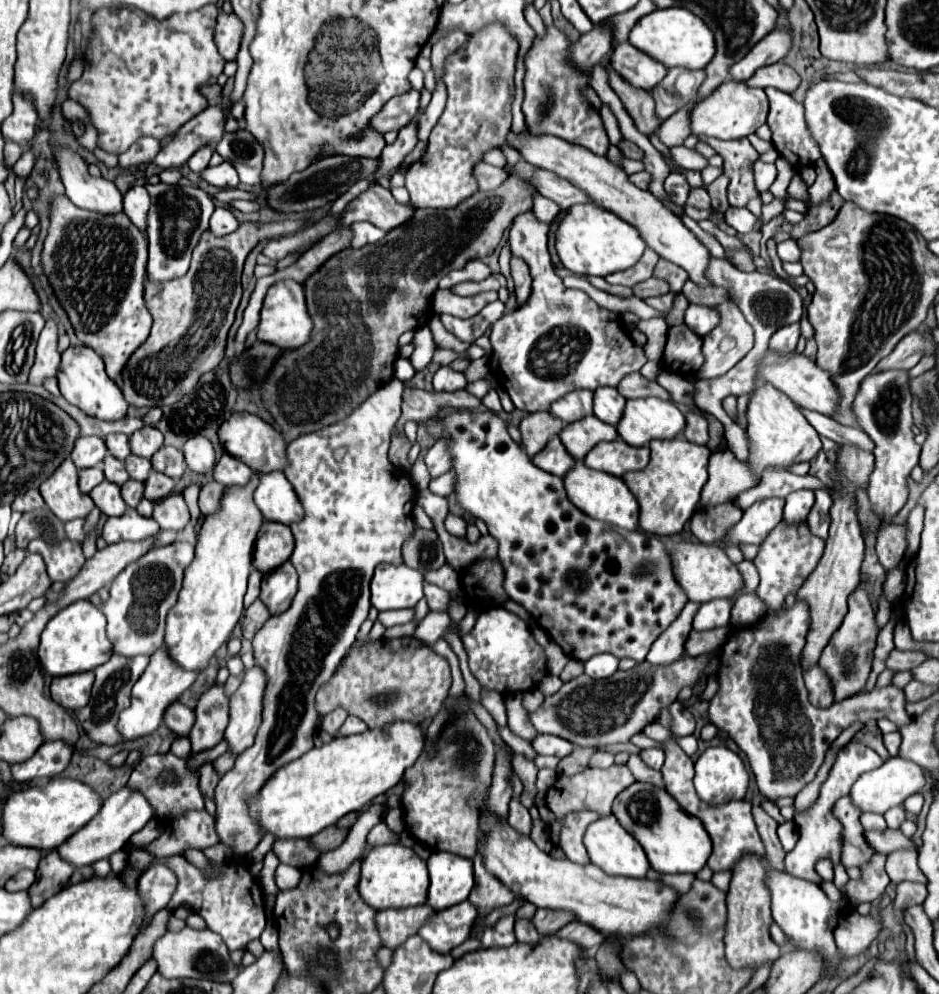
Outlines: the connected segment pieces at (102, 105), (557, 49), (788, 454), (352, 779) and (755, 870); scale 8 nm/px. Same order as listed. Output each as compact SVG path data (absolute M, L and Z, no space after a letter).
M213 4L187 14L173 14L163 22L137 14L95 14L95 30L85 54L87 66L83 76L73 82L69 98L81 102L89 110L91 120L99 130L99 146L103 150L121 154L141 136L155 136L161 140L167 134L175 134L179 126L207 108L201 86L215 84L225 66L225 60L213 44L217 14Z
M547 28L547 36L543 40L535 38L533 50L529 50L527 76L525 76L525 102L523 114L527 120L527 130L533 134L559 134L559 138L567 138L567 142L577 142L595 154L605 156L609 148L609 138L603 128L601 116L591 108L591 104L579 94L583 86L589 84L585 74L577 74L567 62L569 40L555 28Z
M767 382L749 400L747 418L749 418L749 428L747 428L749 456L745 464L757 478L757 484L761 482L763 472L767 468L789 468L799 462L809 462L821 450L821 438L817 430L801 414L799 406L789 396L785 396L775 386L769 386Z
M393 722L389 730L339 736L281 766L261 790L249 798L249 814L261 830L277 838L311 838L325 826L337 824L349 812L361 810L379 794L391 790L403 772L423 752L423 734L409 722Z
M743 858L741 866L733 870L731 886L727 892L727 926L725 926L725 958L733 970L751 968L757 970L767 962L775 962L781 956L781 948L769 936L771 924L769 890L765 890L765 870L757 858Z

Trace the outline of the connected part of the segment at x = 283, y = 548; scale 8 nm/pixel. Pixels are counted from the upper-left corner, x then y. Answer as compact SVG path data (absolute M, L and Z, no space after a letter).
M265 520L259 528L253 552L253 566L263 570L263 574L275 570L285 560L289 560L293 552L293 534L291 528L279 522Z

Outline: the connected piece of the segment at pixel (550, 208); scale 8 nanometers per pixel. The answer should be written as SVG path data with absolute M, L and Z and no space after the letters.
M533 194L533 214L537 216L537 220L545 222L545 224L551 224L551 220L557 216L559 212L559 206L555 202L549 202L545 196L541 194Z

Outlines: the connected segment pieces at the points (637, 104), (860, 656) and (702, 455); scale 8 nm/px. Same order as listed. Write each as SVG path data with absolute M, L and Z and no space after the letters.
M605 60L603 62L607 74L609 74L609 86L615 90L615 94L621 98L625 110L629 112L629 116L635 120L635 126L639 128L639 132L643 134L651 134L657 130L659 120L655 116L655 102L653 96L647 90L635 88L631 86L627 80L623 80L613 68L611 62Z
M855 590L849 596L849 612L839 626L839 630L831 636L829 644L823 648L823 654L819 658L821 666L827 666L829 676L833 678L833 688L835 688L835 700L849 698L857 692L863 690L865 680L869 676L871 666L867 664L867 650L875 646L877 640L877 626L875 626L875 612L869 602L869 596L865 590Z
M685 438L653 440L649 444L651 460L645 470L623 474L625 484L639 500L639 526L655 536L679 534L685 522L695 512L703 484L707 482L707 462L711 450L707 446L693 444Z

